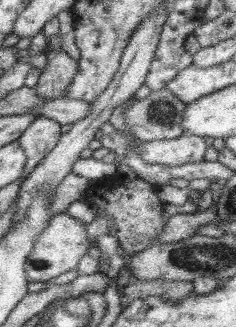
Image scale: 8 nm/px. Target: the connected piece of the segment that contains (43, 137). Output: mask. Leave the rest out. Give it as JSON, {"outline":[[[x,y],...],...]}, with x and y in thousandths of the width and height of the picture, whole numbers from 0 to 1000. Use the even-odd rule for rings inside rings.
{"outline":[[[161,355],[131,385],[97,404],[72,437],[102,456],[110,477],[97,538],[114,544],[131,523],[174,502],[174,489],[242,446],[258,422],[258,382],[199,358]]]}

